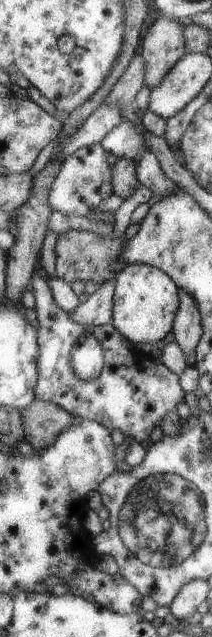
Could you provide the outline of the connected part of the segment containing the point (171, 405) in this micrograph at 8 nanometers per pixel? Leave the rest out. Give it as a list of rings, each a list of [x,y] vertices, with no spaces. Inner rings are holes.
[[[35,270],[30,279],[36,299],[35,310],[39,320],[38,332],[40,333],[38,380],[34,389],[36,397],[61,406],[75,418],[79,416],[83,419],[95,420],[108,427],[111,431],[120,429],[126,437],[129,436],[133,440],[143,443],[149,437],[149,431],[153,427],[159,425],[160,421],[169,412],[176,411],[179,403],[185,402],[186,393],[180,384],[180,374],[170,370],[159,358],[153,357],[150,353],[146,354],[143,351],[130,350],[125,345],[125,340],[128,339],[125,339],[112,323],[102,326],[90,326],[73,321],[69,313],[55,303],[48,279],[49,276],[43,277],[39,270]],[[89,334],[93,334],[104,348],[104,367],[98,378],[86,382],[75,373],[75,369],[71,365],[71,353],[73,352],[73,347],[77,345],[77,341]]]

